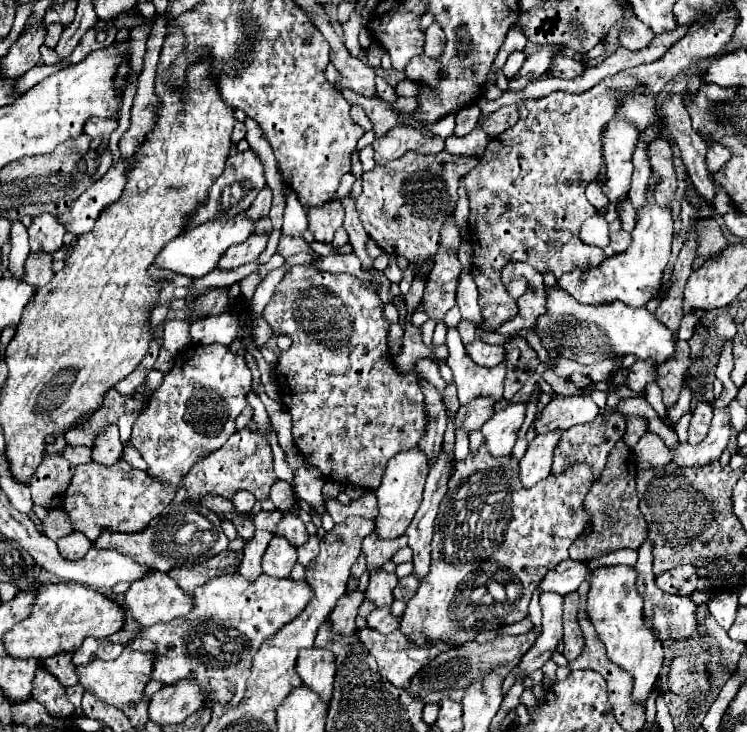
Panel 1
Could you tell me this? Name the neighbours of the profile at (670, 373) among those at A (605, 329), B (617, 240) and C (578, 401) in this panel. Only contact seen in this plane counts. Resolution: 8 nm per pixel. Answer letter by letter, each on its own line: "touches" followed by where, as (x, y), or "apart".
A: touches (670, 356)
B: apart
C: apart

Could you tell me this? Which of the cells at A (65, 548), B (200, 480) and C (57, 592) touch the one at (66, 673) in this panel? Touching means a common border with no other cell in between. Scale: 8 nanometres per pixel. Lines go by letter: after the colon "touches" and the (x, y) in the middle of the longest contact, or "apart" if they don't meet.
A: apart
B: apart
C: touches (54, 655)

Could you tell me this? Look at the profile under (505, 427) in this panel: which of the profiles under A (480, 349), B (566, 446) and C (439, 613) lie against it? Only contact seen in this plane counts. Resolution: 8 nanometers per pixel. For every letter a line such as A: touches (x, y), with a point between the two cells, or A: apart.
A: apart
B: apart
C: touches (493, 455)

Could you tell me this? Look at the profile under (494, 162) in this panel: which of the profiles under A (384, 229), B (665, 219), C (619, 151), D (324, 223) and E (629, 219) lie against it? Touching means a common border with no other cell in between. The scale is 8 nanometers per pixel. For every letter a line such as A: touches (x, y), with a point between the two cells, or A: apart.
A: touches (471, 169)
B: touches (581, 269)
C: touches (601, 140)
D: apart
E: apart

